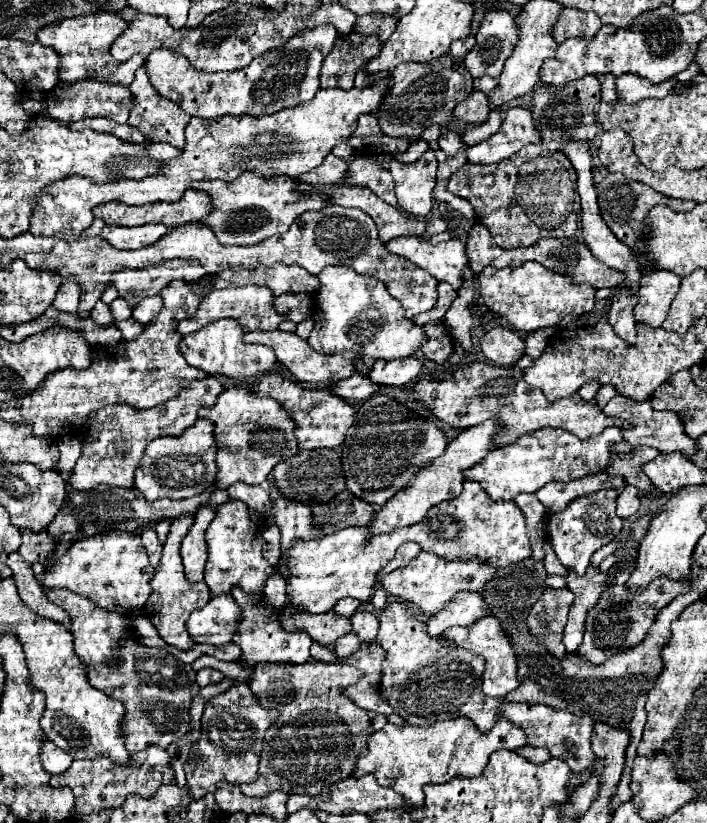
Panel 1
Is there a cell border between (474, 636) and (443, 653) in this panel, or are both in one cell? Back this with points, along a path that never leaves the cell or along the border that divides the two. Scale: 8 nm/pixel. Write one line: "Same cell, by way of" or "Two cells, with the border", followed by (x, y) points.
Two cells, with the border (441, 637), (442, 640), (448, 641), (464, 650), (470, 650), (470, 652), (483, 659), (482, 690), (486, 696), (502, 701)

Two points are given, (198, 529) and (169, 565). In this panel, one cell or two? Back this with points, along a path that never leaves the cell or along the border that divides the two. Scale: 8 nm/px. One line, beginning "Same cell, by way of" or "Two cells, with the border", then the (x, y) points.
Two cells, with the border (193, 517), (192, 527), (181, 541), (181, 559), (183, 560), (186, 578), (193, 583), (201, 583), (203, 581)

